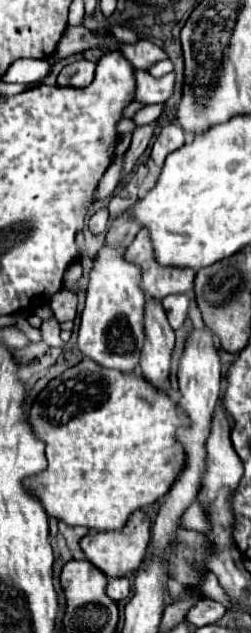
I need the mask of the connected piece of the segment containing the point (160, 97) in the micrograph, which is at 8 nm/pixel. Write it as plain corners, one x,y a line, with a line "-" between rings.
136,70
136,90
134,90
134,100
142,102
144,106
150,104
164,104
174,90
174,72
162,76
162,78
152,78
146,70

